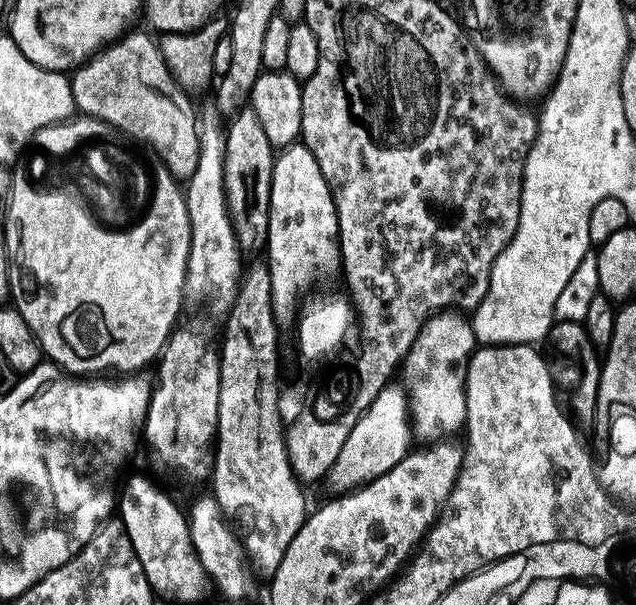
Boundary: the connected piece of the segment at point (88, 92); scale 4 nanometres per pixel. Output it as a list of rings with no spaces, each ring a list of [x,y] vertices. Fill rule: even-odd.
[[[131,32],[125,39],[119,39],[114,44],[106,46],[101,53],[95,53],[86,64],[73,70],[70,86],[74,96],[74,106],[79,114],[87,113],[88,116],[111,125],[114,128],[111,130],[141,143],[166,164],[173,177],[189,179],[192,171],[196,171],[196,163],[200,161],[198,138],[200,117],[196,112],[196,105],[194,109],[193,103],[190,102],[191,94],[182,89],[177,79],[171,75],[169,67],[164,63],[159,42],[155,38],[153,41],[149,37],[151,36],[149,32],[133,33]]]

